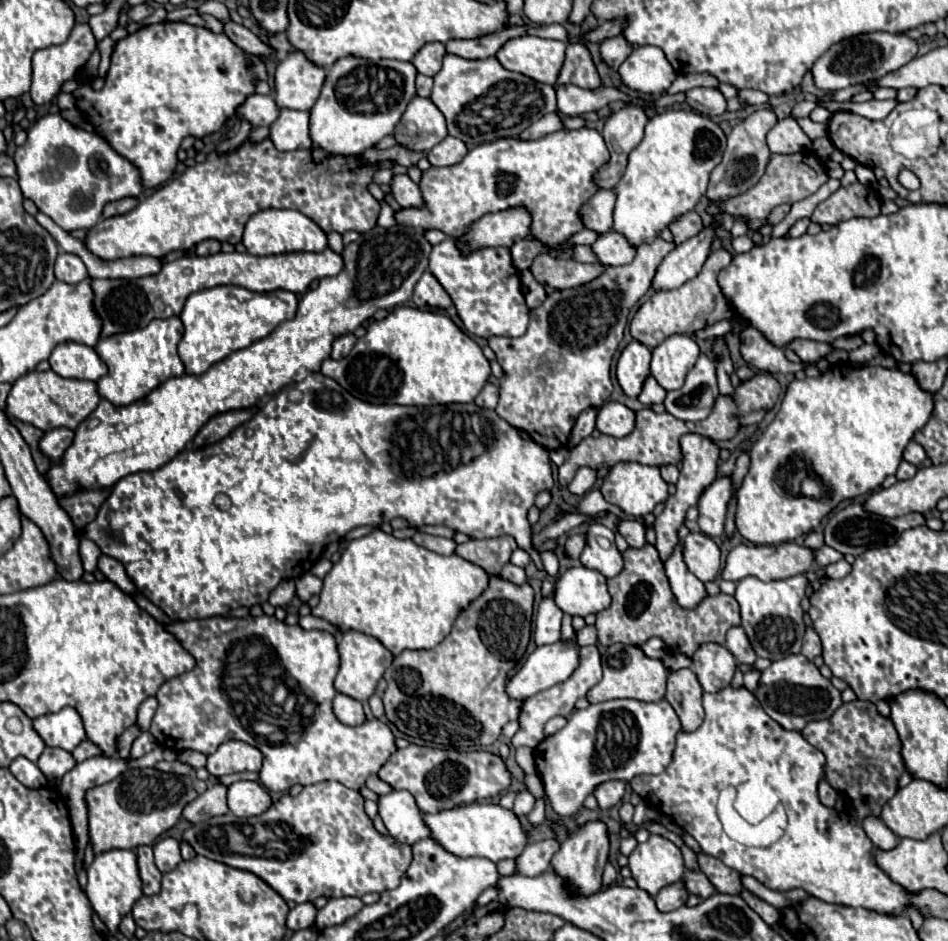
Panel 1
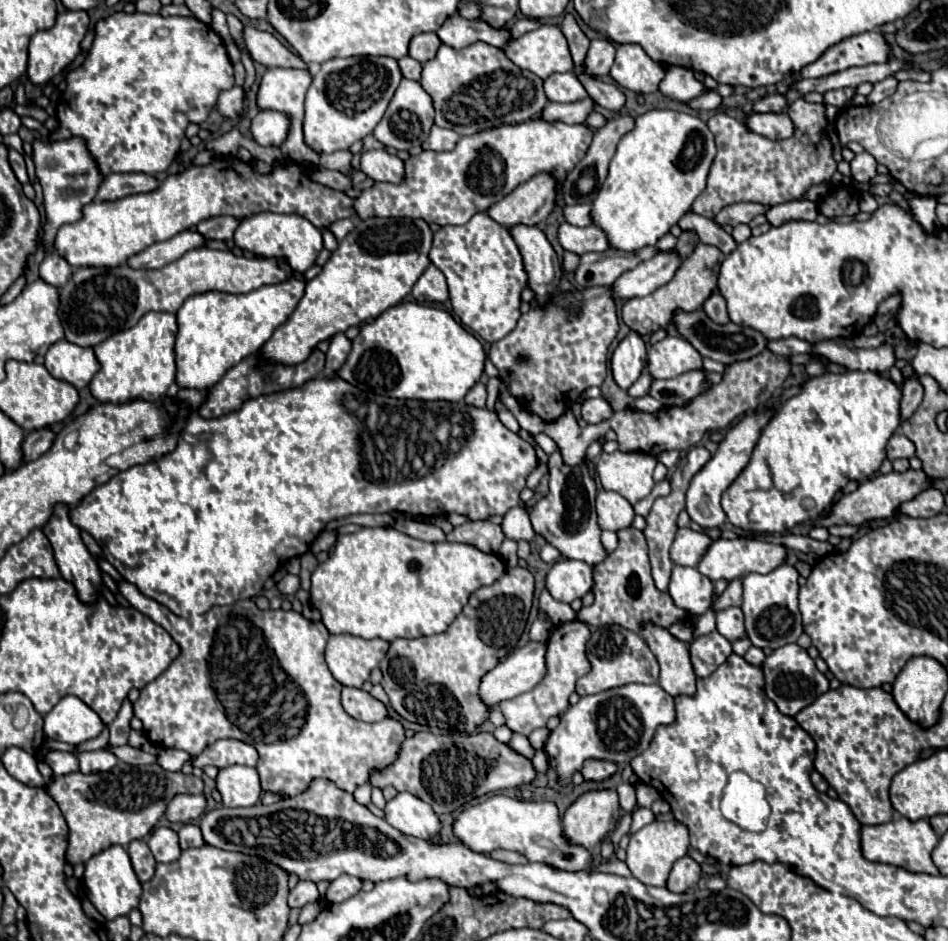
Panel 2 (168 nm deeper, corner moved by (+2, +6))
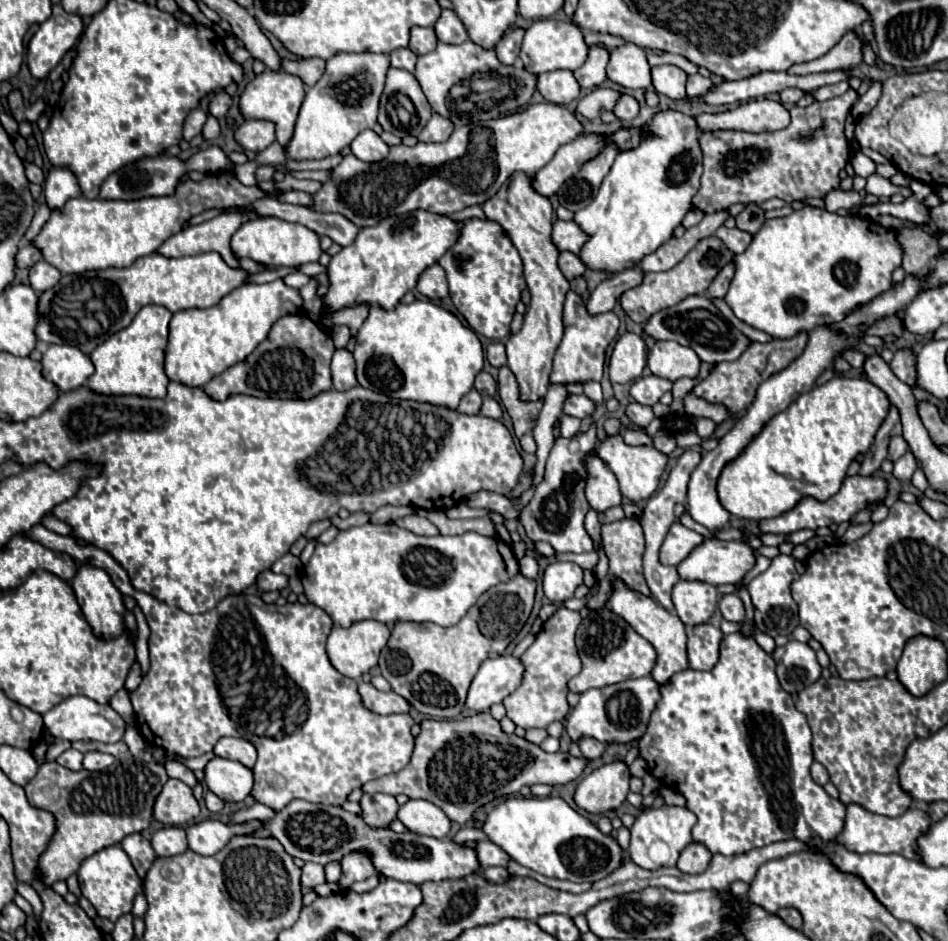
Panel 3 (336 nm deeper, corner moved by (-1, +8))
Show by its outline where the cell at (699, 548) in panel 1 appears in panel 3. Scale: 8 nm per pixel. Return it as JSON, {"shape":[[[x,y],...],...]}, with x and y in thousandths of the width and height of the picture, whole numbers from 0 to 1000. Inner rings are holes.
{"shape":[[[711,555],[696,582],[696,597],[715,601],[717,595],[722,595],[726,591],[726,587],[730,587],[730,582],[738,580],[741,576],[743,576],[743,570],[719,559],[717,555]]]}

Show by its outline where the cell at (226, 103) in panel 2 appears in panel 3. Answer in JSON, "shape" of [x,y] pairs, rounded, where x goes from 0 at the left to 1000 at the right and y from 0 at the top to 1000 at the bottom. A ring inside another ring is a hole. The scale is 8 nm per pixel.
{"shape":[[[232,96],[226,100],[226,104],[222,108],[222,121],[226,125],[236,125],[238,119],[243,117],[243,113],[245,113],[245,104],[236,96]]]}

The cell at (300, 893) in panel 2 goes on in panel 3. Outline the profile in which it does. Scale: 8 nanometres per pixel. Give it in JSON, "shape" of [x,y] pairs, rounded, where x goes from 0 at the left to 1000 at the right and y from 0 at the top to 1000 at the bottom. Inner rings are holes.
{"shape":[[[323,916],[321,922],[319,922],[319,942],[321,944],[331,944],[335,939],[342,939],[342,920],[338,918],[329,918],[329,916]]]}

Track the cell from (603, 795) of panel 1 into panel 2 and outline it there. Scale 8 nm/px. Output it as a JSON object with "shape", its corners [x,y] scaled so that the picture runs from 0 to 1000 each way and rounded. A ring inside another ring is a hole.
{"shape":[[[621,806],[621,810],[617,810],[617,814],[613,816],[613,823],[617,829],[638,829],[649,820],[651,820],[651,814],[647,810],[634,810],[628,806]]]}

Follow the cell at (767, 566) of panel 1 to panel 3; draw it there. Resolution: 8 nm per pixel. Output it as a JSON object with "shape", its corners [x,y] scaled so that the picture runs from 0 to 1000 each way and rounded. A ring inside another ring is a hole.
{"shape":[[[743,574],[738,580],[734,580],[728,591],[715,599],[715,610],[722,616],[741,616],[747,621],[776,621],[783,616],[783,612],[797,601],[797,584],[785,576],[785,574],[774,574],[774,576],[762,576],[762,574]]]}

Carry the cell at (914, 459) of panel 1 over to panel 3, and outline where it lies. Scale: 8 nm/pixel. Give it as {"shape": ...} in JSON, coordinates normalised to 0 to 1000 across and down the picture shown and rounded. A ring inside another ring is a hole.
{"shape":[[[943,463],[939,468],[939,474],[937,474],[937,489],[947,489],[951,482],[956,482],[960,476],[958,476],[958,470],[951,465],[951,463]]]}

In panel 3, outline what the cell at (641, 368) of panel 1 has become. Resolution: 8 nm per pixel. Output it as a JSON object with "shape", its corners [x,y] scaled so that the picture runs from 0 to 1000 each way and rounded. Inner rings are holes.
{"shape":[[[660,353],[652,359],[646,380],[643,380],[643,404],[652,408],[669,406],[677,400],[677,393],[681,389],[684,370],[677,361],[677,357],[669,353]]]}

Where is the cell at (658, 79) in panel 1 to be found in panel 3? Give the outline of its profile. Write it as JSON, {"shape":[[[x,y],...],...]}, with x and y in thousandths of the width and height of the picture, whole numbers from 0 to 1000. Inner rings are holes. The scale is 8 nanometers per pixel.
{"shape":[[[658,47],[643,53],[641,83],[658,94],[688,91],[688,72],[684,68],[681,55],[671,47]]]}

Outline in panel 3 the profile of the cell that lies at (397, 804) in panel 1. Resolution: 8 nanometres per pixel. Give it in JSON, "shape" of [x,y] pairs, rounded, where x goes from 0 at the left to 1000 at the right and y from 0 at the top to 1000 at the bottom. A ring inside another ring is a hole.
{"shape":[[[430,850],[422,857],[420,871],[430,882],[458,891],[470,891],[475,882],[473,867],[451,850]]]}

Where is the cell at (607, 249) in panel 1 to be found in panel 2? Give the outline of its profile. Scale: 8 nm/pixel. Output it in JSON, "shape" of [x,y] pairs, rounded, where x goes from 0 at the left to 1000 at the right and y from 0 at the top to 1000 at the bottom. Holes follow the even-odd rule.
{"shape":[[[592,238],[590,247],[588,247],[590,259],[607,270],[617,270],[617,268],[638,268],[642,264],[640,251],[636,249],[636,244],[628,238],[617,240],[617,242],[609,242],[602,238]]]}

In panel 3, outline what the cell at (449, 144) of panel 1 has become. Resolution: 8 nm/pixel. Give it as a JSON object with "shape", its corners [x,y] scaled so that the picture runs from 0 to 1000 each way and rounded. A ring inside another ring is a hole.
{"shape":[[[456,123],[454,130],[449,132],[447,140],[443,140],[441,149],[443,151],[470,151],[475,142],[479,140],[479,132],[475,128],[468,128],[466,123]]]}

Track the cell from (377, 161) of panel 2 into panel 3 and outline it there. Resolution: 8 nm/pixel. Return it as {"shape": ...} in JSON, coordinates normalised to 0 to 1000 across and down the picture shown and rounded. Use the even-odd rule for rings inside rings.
{"shape":[[[384,138],[380,140],[380,145],[376,145],[376,149],[369,153],[371,157],[371,164],[378,168],[378,170],[384,170],[384,172],[403,172],[407,166],[409,166],[409,159],[411,155],[403,151],[403,147],[392,140],[392,138]]]}

